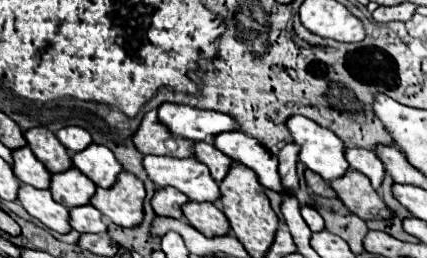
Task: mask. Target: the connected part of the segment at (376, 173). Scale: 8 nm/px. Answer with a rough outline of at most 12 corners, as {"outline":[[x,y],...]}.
{"outline":[[345,148],[351,168],[379,188],[385,176],[381,160],[365,148]]}

